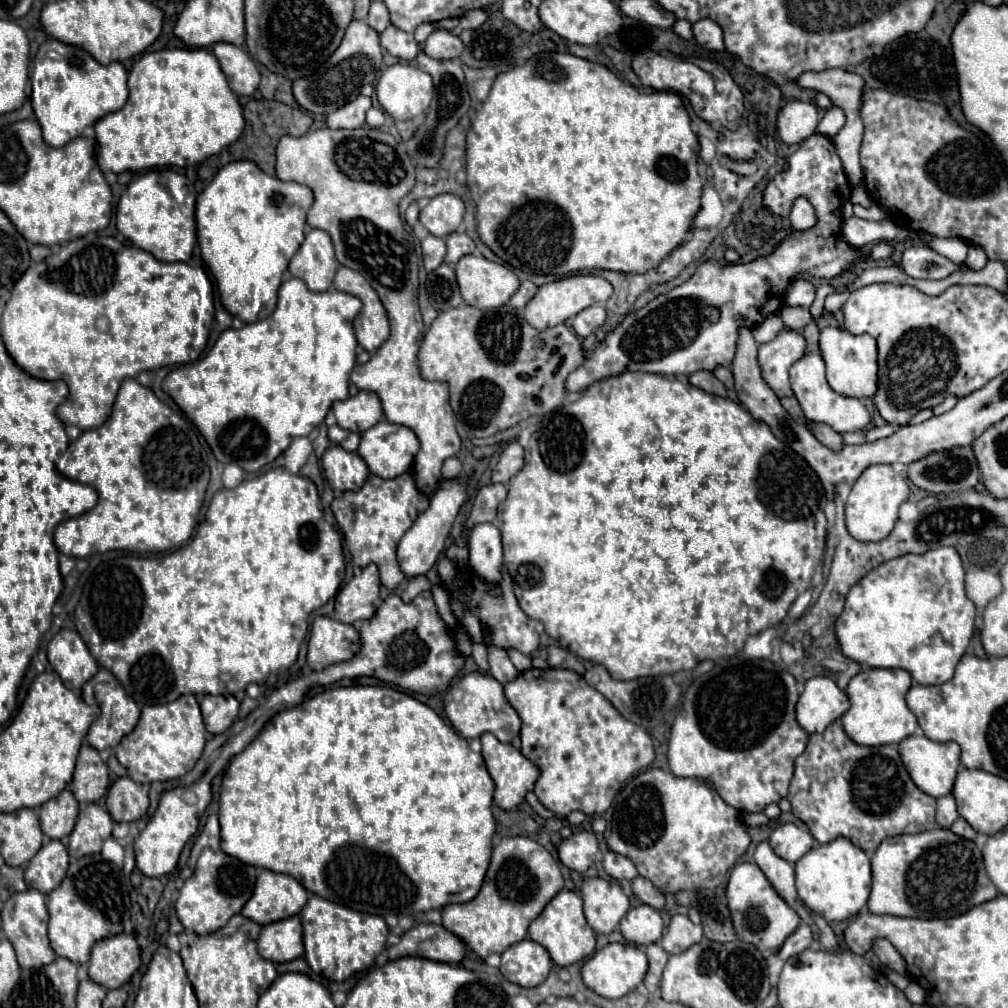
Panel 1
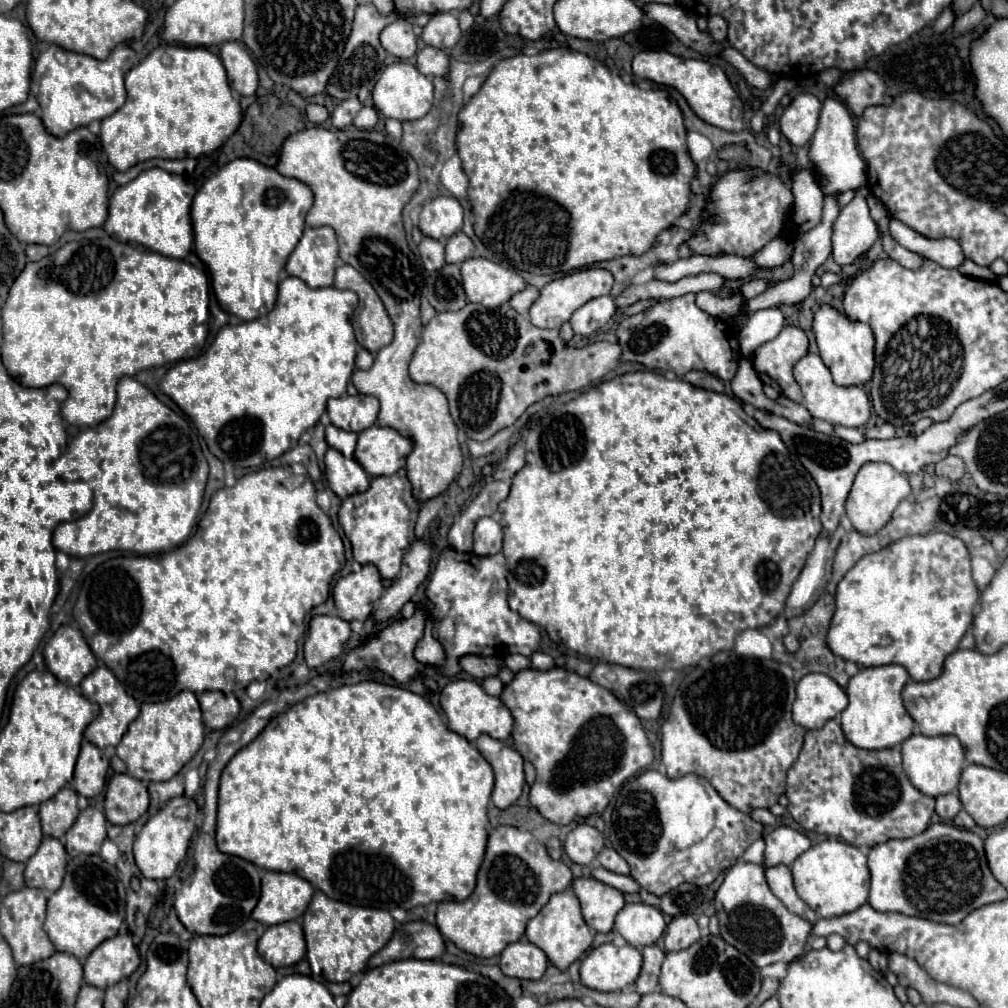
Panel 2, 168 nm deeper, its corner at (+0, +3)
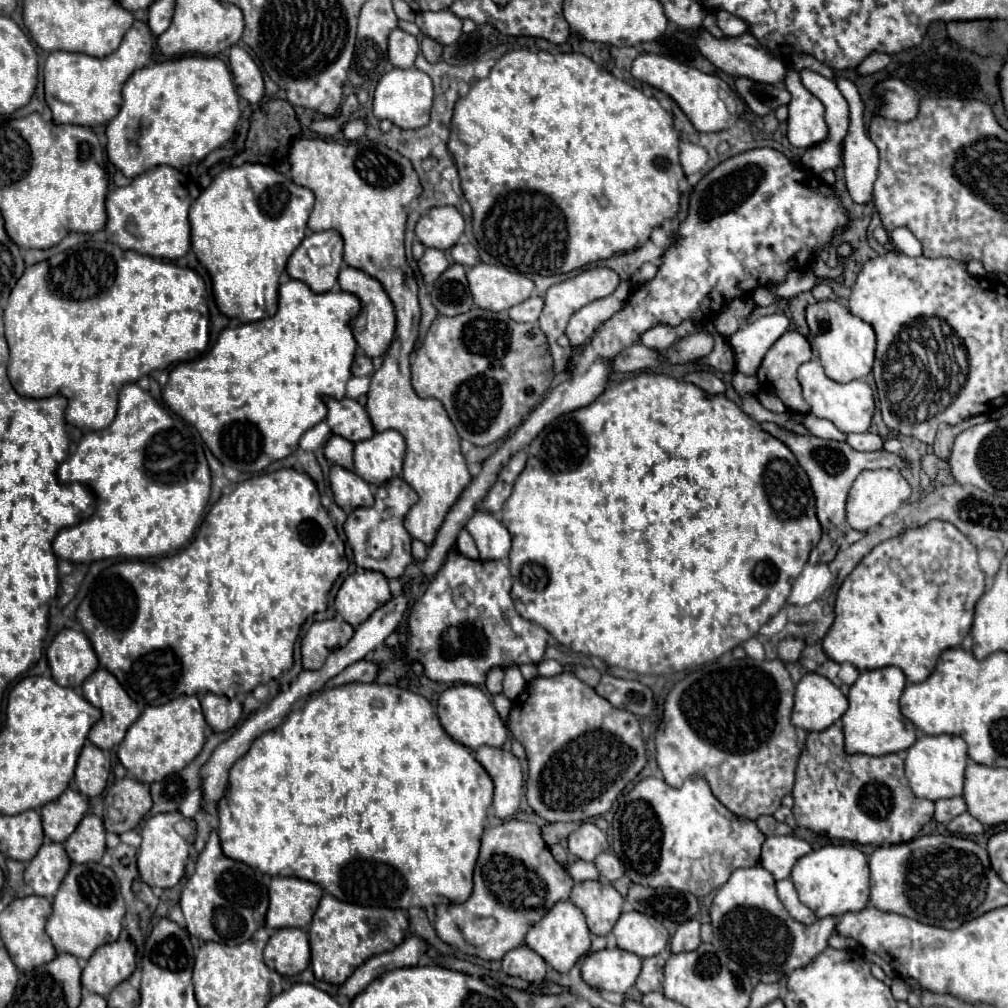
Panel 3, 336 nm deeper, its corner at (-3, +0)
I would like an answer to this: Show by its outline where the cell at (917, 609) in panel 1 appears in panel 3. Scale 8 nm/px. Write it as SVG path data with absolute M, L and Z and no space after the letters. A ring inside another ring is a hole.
M933 519L929 521L927 525L923 527L917 527L917 529L907 529L903 531L899 537L893 537L893 539L887 539L883 543L879 543L871 553L867 553L859 565L851 571L851 575L843 581L843 585L839 587L837 591L837 601L835 601L835 621L831 625L831 629L827 631L827 635L823 637L823 651L827 653L829 659L833 659L835 663L851 663L855 665L859 671L863 669L881 669L881 667L887 667L887 665L895 665L899 667L907 681L911 683L921 683L923 679L927 679L927 675L931 675L931 671L935 669L935 663L937 663L937 657L941 651L945 649L951 649L951 647L959 647L961 641L967 637L969 629L971 629L971 623L973 623L973 609L975 609L975 603L977 599L983 595L985 591L985 573L981 571L979 563L977 563L977 547L953 525L953 523L947 523L947 521L939 521L939 519Z

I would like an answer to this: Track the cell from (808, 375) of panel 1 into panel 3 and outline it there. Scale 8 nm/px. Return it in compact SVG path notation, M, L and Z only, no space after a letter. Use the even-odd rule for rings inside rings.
M817 359L803 363L797 371L797 377L803 387L803 397L809 403L811 413L815 417L829 419L843 433L865 433L869 429L873 413L875 413L875 399L873 399L871 387L865 381L851 381L845 385L835 383L825 375Z

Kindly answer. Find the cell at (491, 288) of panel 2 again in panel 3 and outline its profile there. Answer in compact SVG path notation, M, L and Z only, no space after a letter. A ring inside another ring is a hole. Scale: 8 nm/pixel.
M477 263L467 269L467 281L477 307L503 311L531 297L535 283L505 267Z

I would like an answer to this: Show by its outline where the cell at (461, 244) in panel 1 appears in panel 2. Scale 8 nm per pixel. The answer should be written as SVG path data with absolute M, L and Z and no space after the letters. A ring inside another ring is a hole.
M456 232L446 240L446 262L460 264L468 256L474 256L474 244L464 232Z

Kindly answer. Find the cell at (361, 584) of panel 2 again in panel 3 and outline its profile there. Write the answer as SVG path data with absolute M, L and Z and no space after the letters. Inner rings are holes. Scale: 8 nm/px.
M357 569L349 575L335 597L335 611L353 627L369 619L369 615L391 599L389 583L383 573Z

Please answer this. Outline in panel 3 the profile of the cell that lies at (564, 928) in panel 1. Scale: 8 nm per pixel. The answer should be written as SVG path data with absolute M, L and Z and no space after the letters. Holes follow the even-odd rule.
M559 901L555 907L539 921L525 937L527 947L531 947L537 955L541 955L555 971L567 973L579 957L583 957L591 947L591 933L585 923L585 915L571 901Z

